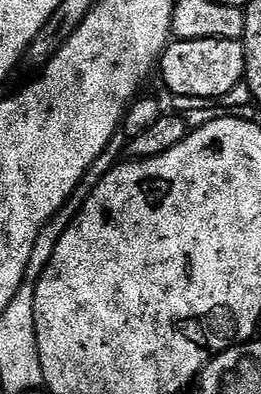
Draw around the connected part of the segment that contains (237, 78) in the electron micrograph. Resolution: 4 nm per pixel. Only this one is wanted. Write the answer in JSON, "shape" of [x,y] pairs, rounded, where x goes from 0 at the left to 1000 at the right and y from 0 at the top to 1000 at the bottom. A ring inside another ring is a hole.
{"shape":[[[766,99],[651,107],[617,137],[609,190],[663,241],[697,241],[724,256],[831,256],[927,218],[939,195],[939,114],[904,99]]]}

